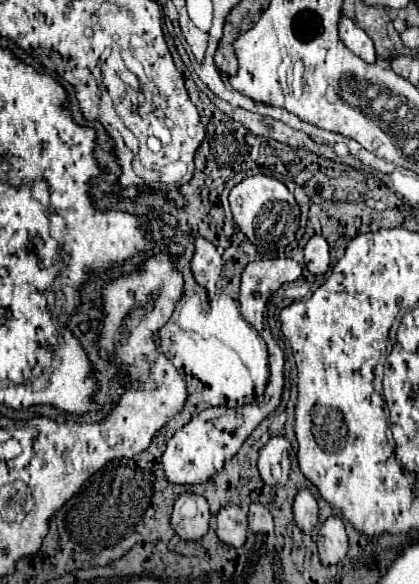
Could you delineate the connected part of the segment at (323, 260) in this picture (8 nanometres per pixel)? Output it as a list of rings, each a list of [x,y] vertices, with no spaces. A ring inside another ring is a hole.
[[[315,234],[307,246],[305,246],[305,266],[311,274],[325,274],[329,264],[331,264],[331,258],[329,258],[329,244],[327,240],[321,236],[321,234]]]

